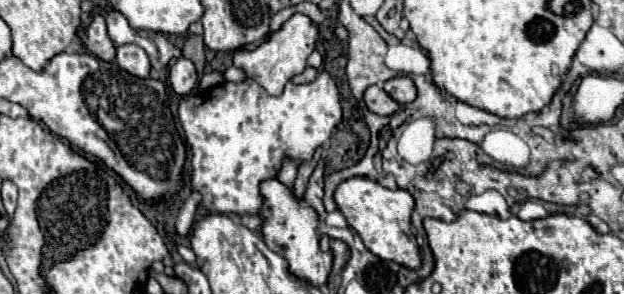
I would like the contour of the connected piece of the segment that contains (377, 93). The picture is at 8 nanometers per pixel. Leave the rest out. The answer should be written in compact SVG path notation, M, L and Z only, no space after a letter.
M369 86L365 90L365 104L371 112L379 114L379 116L391 116L395 112L401 110L401 104L395 102L383 88L379 86Z

